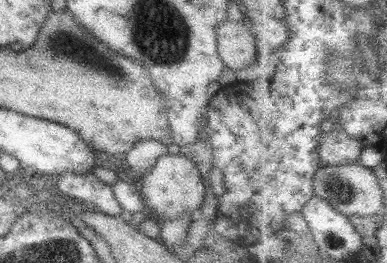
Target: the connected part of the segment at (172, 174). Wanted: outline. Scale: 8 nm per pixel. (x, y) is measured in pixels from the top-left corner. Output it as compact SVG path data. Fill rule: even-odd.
M163 154L155 160L155 165L144 176L140 176L139 195L144 206L153 212L158 223L179 217L194 218L196 210L204 201L204 183L197 166L188 157L181 154Z

